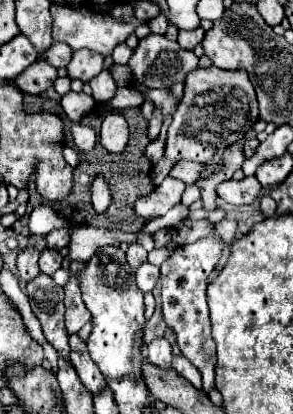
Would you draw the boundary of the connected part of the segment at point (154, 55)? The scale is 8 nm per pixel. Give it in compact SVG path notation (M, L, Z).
M149 34L147 38L139 40L139 46L135 48L129 68L133 72L133 78L137 84L153 90L153 88L171 88L177 82L185 82L187 74L197 68L197 56L193 52L185 52L177 46L177 42L159 36L159 34Z

